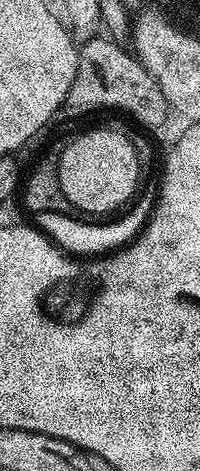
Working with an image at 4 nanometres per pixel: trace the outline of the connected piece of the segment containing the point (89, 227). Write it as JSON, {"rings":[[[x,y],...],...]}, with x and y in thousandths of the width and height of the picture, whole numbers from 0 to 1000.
{"rings":[[[750,382],[710,393],[690,416],[670,423],[650,442],[565,465],[515,469],[410,461],[350,465],[345,459],[320,459],[295,450],[205,450],[170,456],[165,471],[320,537],[340,537],[370,546],[460,548],[610,529],[650,512],[670,512],[700,490],[730,480],[785,431],[790,389]]]}

